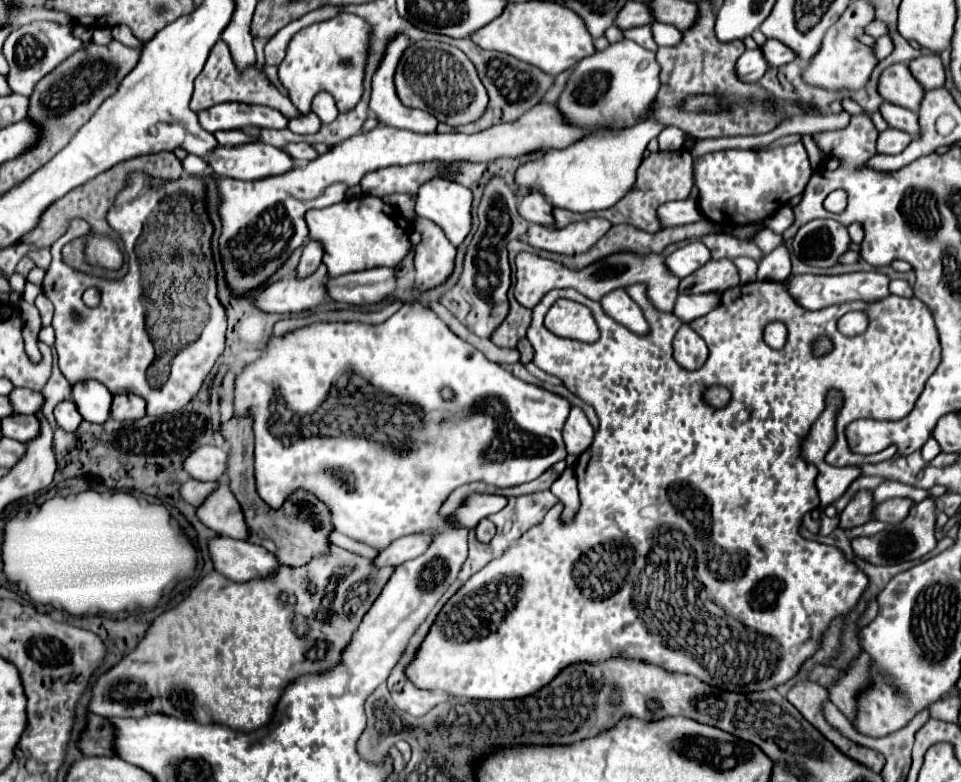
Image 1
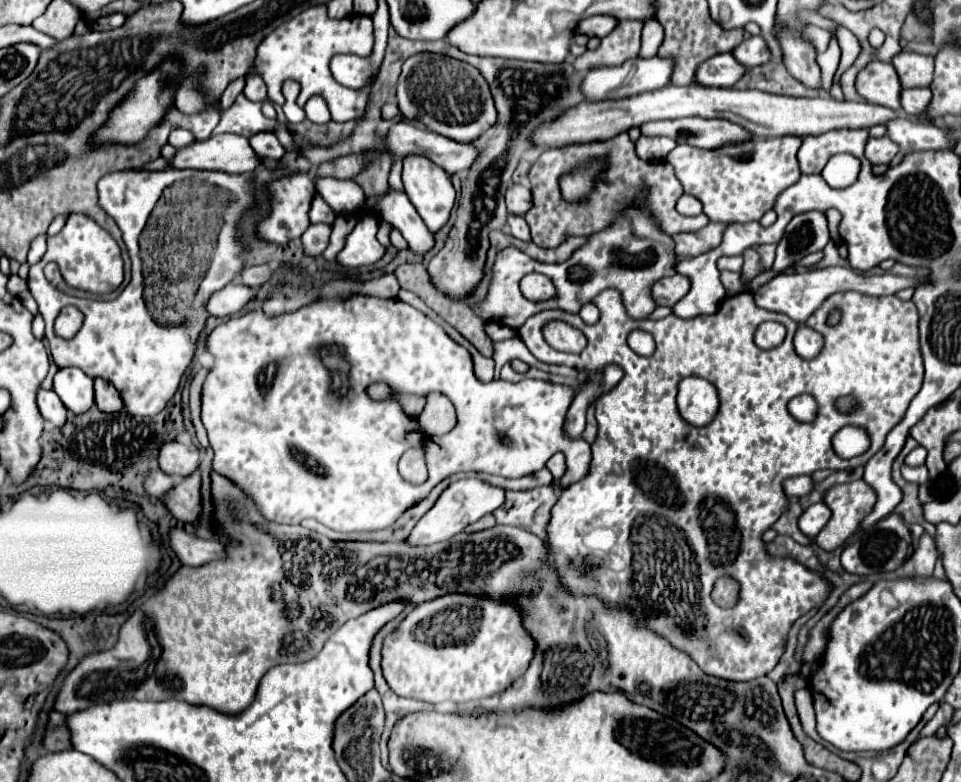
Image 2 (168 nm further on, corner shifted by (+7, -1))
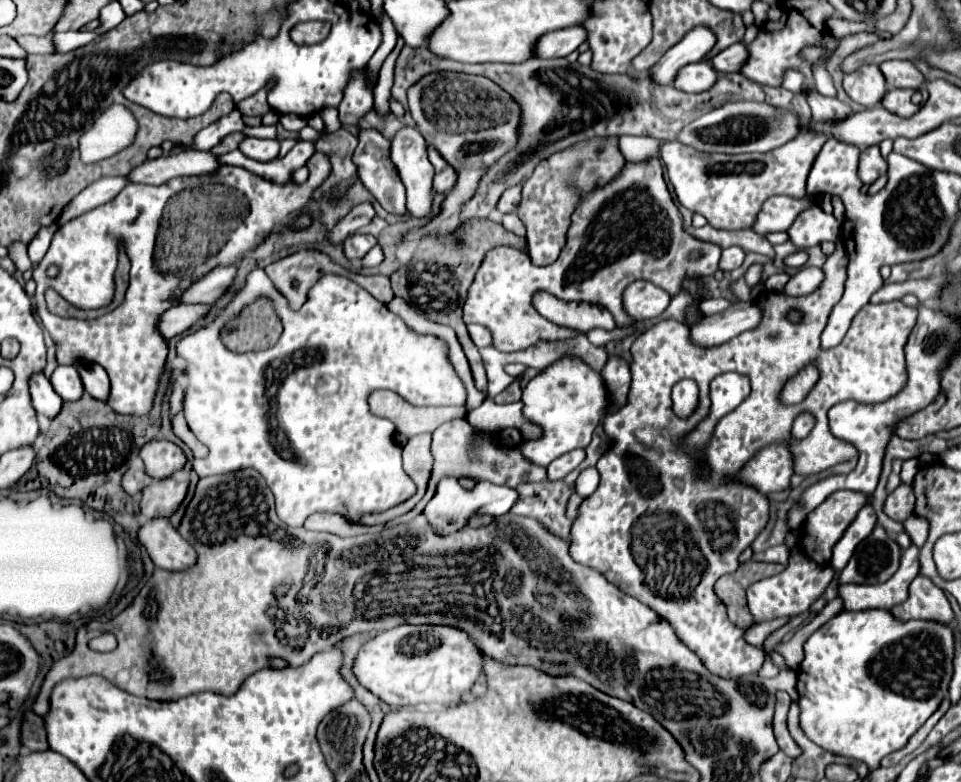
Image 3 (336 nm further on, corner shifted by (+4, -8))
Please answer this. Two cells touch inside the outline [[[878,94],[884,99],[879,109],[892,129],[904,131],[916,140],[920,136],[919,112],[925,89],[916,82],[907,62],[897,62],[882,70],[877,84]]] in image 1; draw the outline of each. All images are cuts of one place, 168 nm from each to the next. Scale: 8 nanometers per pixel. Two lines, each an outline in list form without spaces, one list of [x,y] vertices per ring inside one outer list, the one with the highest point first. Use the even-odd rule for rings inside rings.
[[[897,62],[882,70],[877,84],[878,94],[885,102],[919,112],[925,89],[916,82],[907,62]]]
[[[888,102],[882,103],[879,112],[892,129],[904,131],[908,136],[912,136],[913,140],[920,136],[921,130],[917,112]]]

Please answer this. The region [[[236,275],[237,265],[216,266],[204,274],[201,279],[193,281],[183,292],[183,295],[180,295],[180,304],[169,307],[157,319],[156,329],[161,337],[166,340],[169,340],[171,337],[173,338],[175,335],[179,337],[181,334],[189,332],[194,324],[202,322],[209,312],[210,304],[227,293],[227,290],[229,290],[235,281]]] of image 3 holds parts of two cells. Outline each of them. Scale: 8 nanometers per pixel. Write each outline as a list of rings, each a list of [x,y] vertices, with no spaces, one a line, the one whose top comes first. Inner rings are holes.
[[[237,265],[214,267],[186,288],[183,295],[180,295],[180,304],[212,304],[227,293],[236,275]]]
[[[209,304],[174,305],[160,314],[156,322],[156,329],[163,339],[169,340],[191,330],[194,324],[205,319],[209,312]]]

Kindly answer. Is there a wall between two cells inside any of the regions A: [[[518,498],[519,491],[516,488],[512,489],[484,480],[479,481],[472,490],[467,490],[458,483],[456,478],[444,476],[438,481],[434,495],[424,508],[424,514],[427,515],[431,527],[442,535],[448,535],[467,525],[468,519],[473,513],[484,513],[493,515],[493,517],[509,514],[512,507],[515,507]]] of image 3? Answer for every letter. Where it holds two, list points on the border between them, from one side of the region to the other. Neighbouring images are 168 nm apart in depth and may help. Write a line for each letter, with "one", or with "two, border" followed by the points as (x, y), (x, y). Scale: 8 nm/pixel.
A: one

